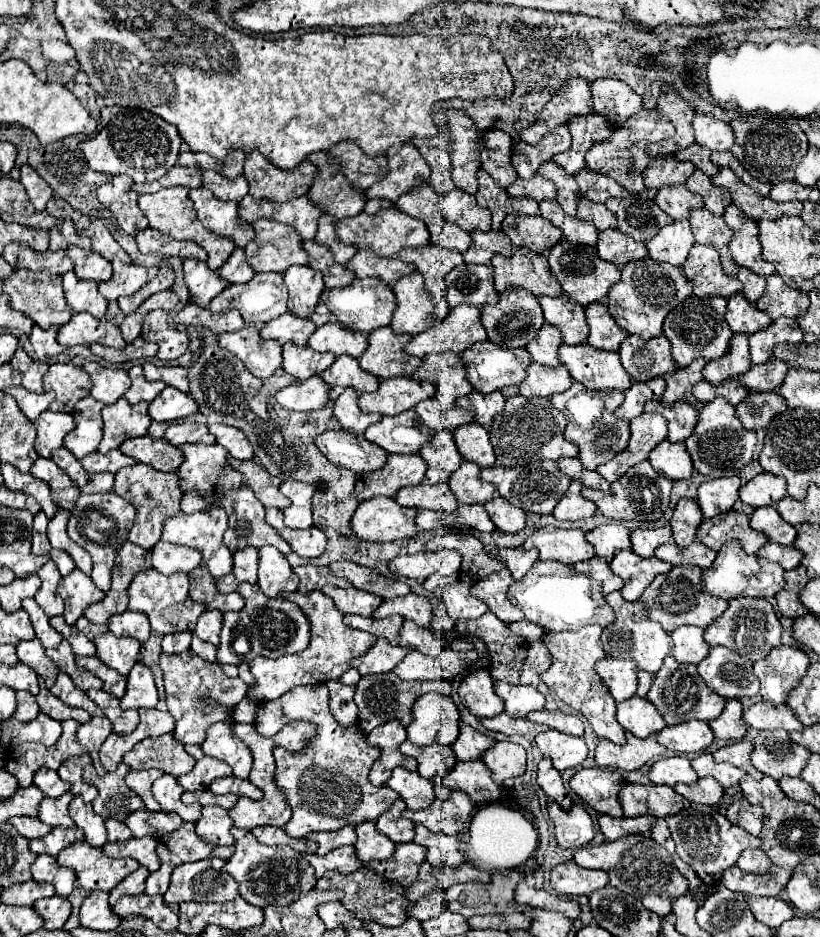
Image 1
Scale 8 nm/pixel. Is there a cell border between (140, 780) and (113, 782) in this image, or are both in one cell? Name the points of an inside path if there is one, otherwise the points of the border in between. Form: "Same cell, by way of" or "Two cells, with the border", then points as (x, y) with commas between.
Two cells, with the border (130, 770), (129, 774), (125, 777), (125, 783), (133, 791), (135, 791), (135, 793), (139, 795), (139, 797), (143, 800), (145, 808)

